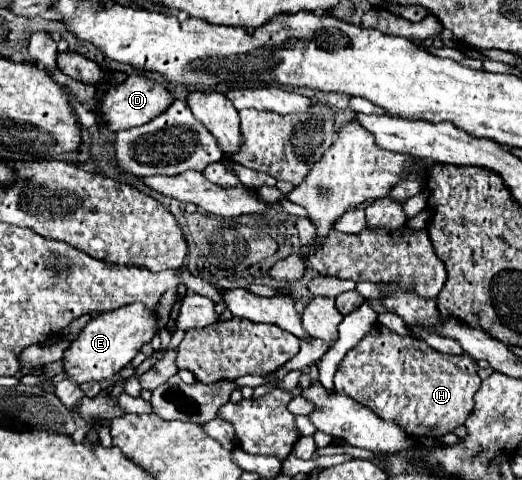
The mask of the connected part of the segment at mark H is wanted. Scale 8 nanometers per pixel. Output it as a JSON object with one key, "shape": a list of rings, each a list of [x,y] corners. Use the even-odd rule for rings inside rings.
{"shape":[[[375,323],[373,329],[353,347],[347,351],[339,369],[335,373],[335,391],[343,393],[361,405],[369,407],[381,419],[393,419],[403,427],[409,435],[419,437],[433,437],[439,439],[447,433],[453,433],[459,425],[465,425],[467,417],[473,411],[473,395],[479,389],[481,379],[473,367],[473,359],[463,355],[447,355],[431,349],[425,341],[417,341],[411,337],[401,337],[387,327]]]}

